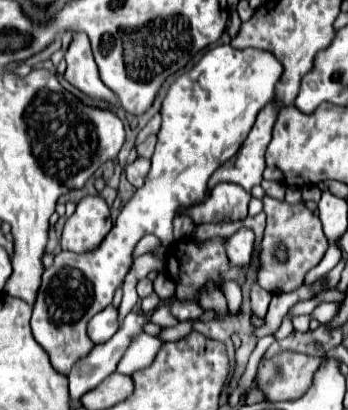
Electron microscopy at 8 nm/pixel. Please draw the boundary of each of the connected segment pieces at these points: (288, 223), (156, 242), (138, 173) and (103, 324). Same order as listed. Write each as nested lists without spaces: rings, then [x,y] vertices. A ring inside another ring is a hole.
[[[262,199],[264,203],[264,213],[268,215],[264,239],[262,239],[262,267],[258,273],[258,283],[262,289],[270,293],[286,293],[294,291],[302,285],[304,275],[320,263],[328,249],[326,235],[322,231],[320,219],[304,205],[304,203],[286,203],[286,201],[276,201],[276,199]],[[278,245],[284,245],[288,257],[284,261],[274,257],[274,251]]]
[[[152,234],[145,235],[137,243],[137,245],[134,249],[134,252],[133,252],[133,258],[144,255],[147,252],[151,252],[151,251],[155,250],[160,245],[161,245],[161,242],[156,236],[154,236]]]
[[[136,157],[136,161],[132,161],[126,167],[126,177],[134,187],[140,187],[144,183],[144,177],[148,171],[150,171],[150,161],[144,157]]]
[[[112,305],[102,309],[102,313],[96,313],[88,321],[88,335],[90,335],[90,339],[94,343],[106,343],[118,331],[116,317],[118,317],[118,311]]]

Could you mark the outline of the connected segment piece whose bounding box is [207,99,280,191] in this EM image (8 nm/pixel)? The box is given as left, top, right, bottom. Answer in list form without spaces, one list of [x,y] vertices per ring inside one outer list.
[[[272,99],[262,113],[258,113],[254,129],[248,133],[246,141],[242,143],[242,149],[226,161],[226,165],[220,165],[208,181],[208,191],[222,181],[238,183],[246,191],[250,191],[254,185],[260,185],[262,181],[262,171],[264,171],[264,151],[270,143],[270,133],[272,125],[276,121],[280,109],[280,101]]]

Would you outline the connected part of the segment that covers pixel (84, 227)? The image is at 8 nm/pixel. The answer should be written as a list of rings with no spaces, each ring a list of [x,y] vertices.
[[[86,195],[78,201],[72,217],[66,219],[60,245],[66,251],[86,253],[102,243],[102,237],[112,229],[110,209],[100,195]]]

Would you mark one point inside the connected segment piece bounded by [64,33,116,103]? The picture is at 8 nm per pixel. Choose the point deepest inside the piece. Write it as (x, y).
(82, 72)

